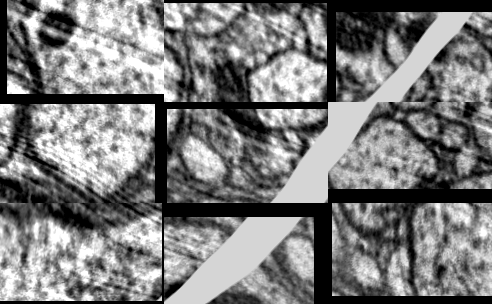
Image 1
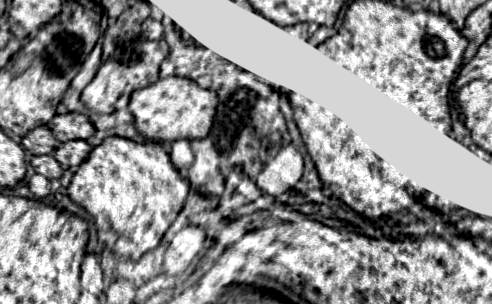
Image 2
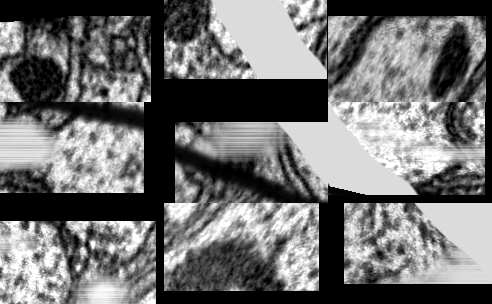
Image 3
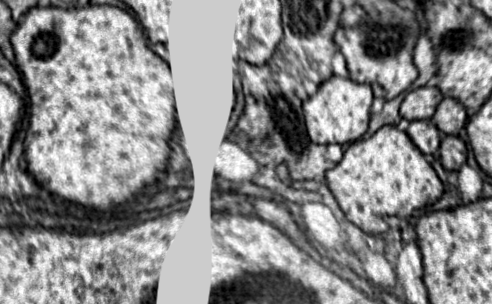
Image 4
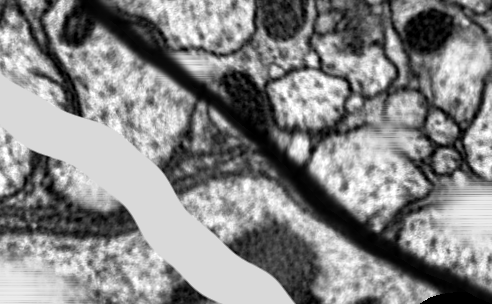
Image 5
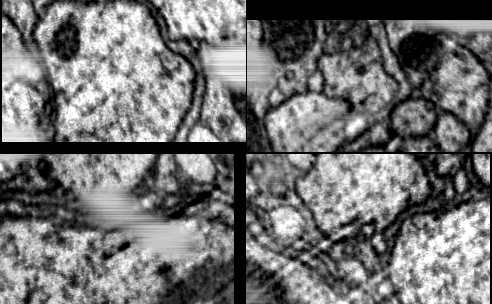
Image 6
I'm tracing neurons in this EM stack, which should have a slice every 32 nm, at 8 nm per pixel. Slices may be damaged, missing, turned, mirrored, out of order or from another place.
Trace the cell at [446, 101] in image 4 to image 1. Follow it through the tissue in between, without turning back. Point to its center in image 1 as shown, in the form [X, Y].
[450, 105]

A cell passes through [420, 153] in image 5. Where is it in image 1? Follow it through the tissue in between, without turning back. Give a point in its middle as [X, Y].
[426, 124]

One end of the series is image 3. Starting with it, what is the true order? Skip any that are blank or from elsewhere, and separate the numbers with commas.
3, 6, 5, 2, 4, 1

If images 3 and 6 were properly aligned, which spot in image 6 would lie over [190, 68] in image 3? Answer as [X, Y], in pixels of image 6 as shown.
[277, 86]

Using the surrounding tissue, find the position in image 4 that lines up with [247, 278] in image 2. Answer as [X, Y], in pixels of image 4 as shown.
[260, 269]

